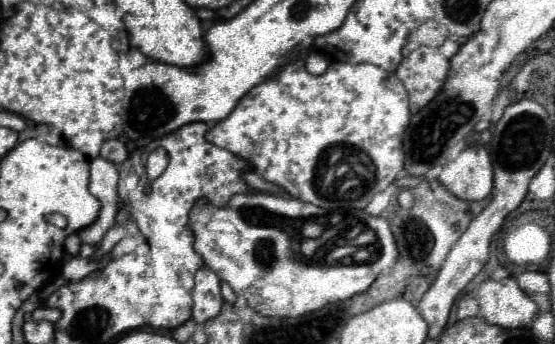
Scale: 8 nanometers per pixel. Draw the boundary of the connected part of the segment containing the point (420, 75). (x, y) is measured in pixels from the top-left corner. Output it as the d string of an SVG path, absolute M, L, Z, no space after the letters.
M445 40L437 48L419 46L403 58L395 74L409 92L413 114L417 114L441 92L449 74L451 58L457 54L459 46L461 44L455 40Z

